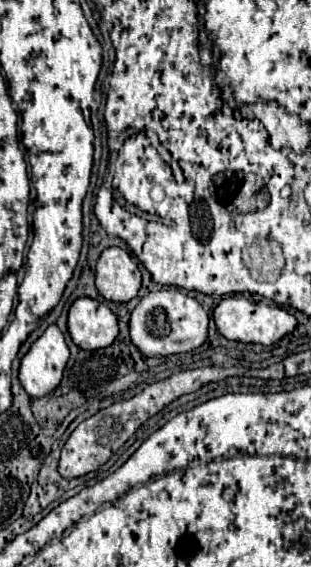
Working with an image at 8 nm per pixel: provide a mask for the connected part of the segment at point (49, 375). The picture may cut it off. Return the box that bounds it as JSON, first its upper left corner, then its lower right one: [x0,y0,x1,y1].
[19,324,69,398]

